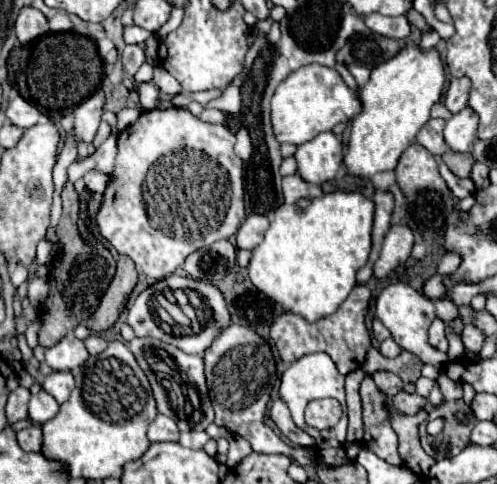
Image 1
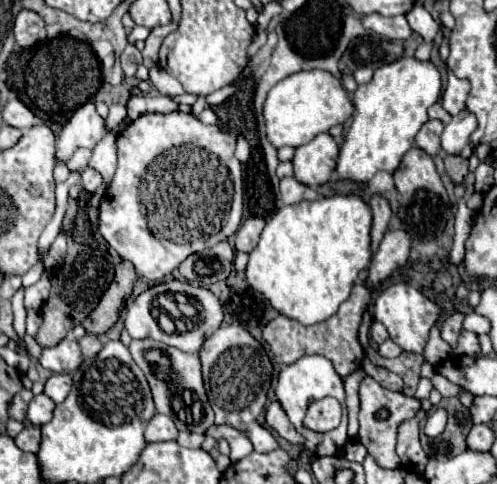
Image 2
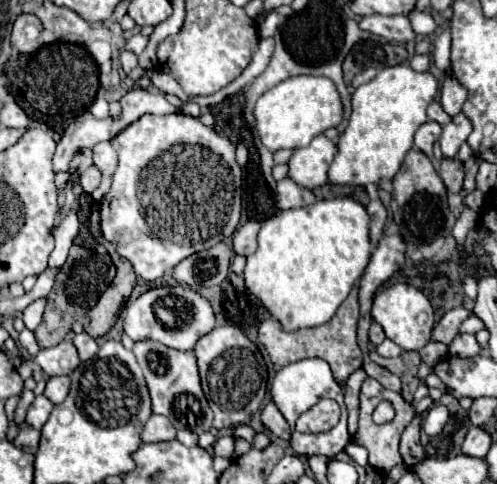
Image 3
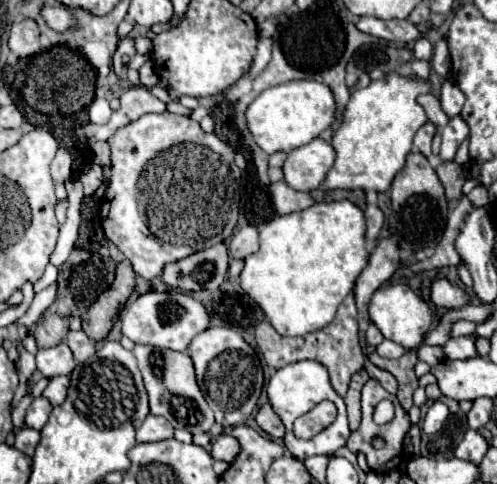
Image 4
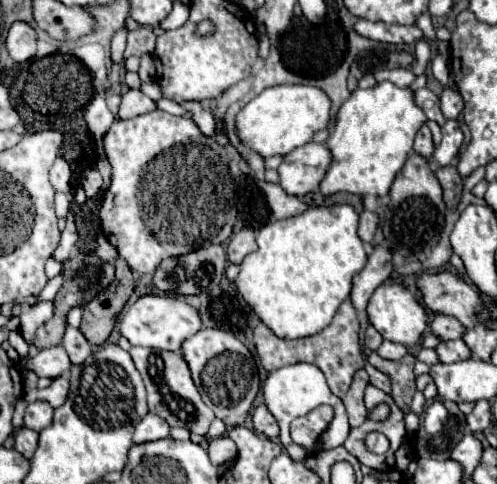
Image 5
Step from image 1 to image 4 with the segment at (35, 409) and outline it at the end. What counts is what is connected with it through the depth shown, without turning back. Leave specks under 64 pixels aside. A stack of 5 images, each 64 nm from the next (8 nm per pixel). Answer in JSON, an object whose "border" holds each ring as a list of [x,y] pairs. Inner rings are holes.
{"border":[[[42,396],[34,398],[26,412],[26,426],[34,430],[42,430],[50,418],[50,412],[52,412],[52,404],[48,400],[44,400]]]}

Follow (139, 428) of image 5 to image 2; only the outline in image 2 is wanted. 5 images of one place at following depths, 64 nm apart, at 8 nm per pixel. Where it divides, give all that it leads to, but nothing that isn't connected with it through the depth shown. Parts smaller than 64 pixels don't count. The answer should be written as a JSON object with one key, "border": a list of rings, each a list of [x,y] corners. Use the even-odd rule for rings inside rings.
{"border":[[[154,414],[152,420],[146,424],[146,432],[144,432],[146,442],[176,440],[176,436],[178,436],[178,430],[176,430],[174,422],[164,414]]]}

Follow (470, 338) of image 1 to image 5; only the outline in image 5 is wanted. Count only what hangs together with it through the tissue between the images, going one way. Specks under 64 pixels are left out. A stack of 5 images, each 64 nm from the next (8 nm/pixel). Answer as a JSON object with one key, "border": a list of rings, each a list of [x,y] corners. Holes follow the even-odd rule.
{"border":[[[448,340],[448,342],[440,342],[436,348],[438,360],[440,362],[462,362],[470,358],[468,346],[462,340]]]}

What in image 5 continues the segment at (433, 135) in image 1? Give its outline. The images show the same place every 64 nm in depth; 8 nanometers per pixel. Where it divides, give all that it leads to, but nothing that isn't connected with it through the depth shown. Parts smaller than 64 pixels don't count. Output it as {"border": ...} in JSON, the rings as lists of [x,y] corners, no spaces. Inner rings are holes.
{"border":[[[422,126],[422,128],[418,130],[418,134],[416,134],[416,140],[414,140],[414,152],[420,154],[420,156],[424,156],[424,158],[430,158],[432,148],[434,148],[434,144],[432,144],[432,134],[430,134],[428,126]]]}

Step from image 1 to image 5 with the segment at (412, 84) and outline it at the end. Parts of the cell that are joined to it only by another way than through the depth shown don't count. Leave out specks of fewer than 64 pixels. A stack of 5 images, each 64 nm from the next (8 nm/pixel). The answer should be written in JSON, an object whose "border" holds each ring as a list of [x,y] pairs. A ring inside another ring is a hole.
{"border":[[[378,82],[372,88],[358,88],[340,106],[336,126],[326,140],[332,154],[332,164],[320,182],[320,192],[332,196],[336,192],[350,192],[360,196],[386,196],[394,176],[404,166],[412,142],[420,126],[426,122],[424,112],[414,104],[410,88],[398,88],[392,82]]]}

